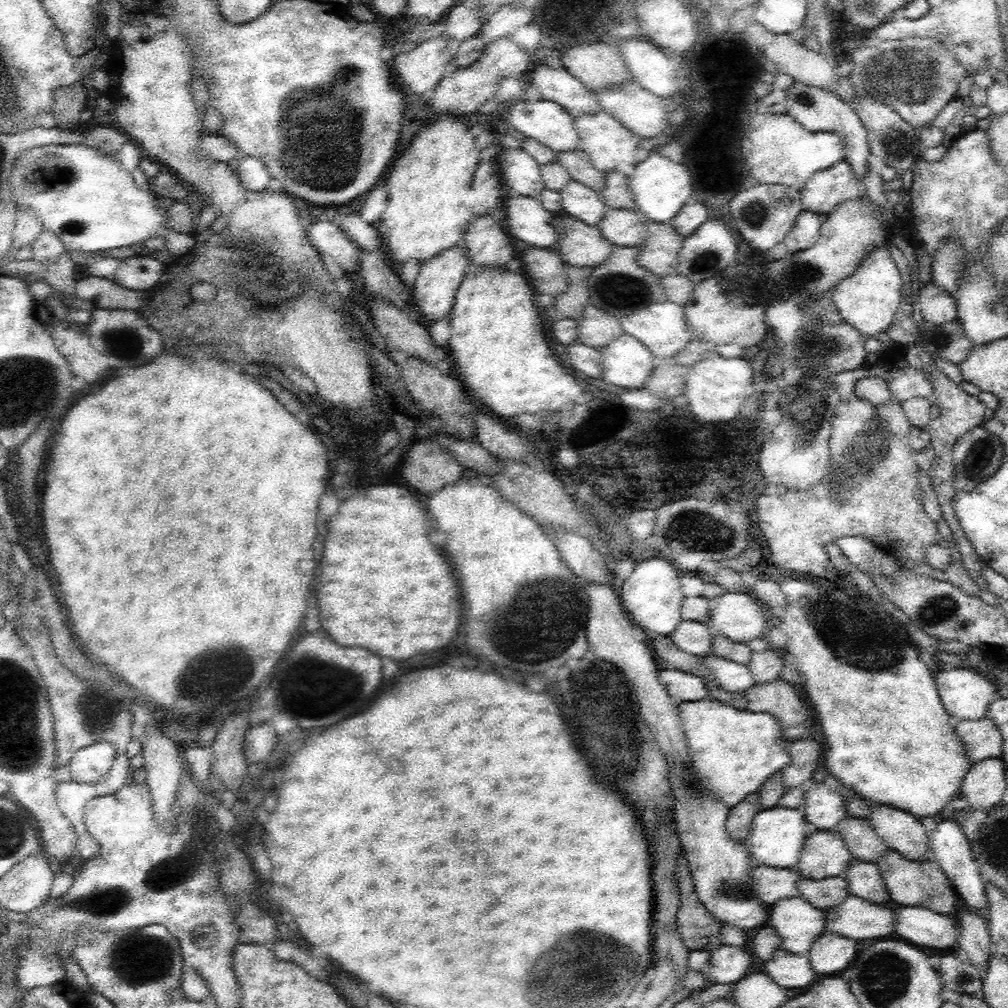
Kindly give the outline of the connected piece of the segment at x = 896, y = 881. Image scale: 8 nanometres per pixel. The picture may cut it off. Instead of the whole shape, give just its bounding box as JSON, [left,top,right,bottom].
[876,850,964,916]

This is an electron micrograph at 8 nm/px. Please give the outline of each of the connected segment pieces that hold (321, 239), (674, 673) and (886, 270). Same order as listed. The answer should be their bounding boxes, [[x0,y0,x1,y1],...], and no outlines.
[[310,218,362,272],[660,670,708,702],[832,244,902,338]]

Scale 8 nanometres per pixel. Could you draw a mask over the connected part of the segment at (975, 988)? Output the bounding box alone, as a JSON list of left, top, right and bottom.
[940,952,984,996]

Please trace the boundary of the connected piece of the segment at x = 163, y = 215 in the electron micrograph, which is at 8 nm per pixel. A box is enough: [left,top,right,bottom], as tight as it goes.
[10,144,174,252]

